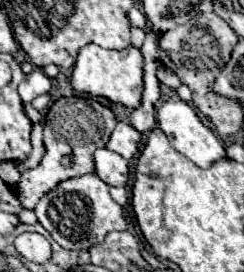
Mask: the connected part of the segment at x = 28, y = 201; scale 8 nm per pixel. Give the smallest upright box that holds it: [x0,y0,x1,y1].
[18,97,116,209]

